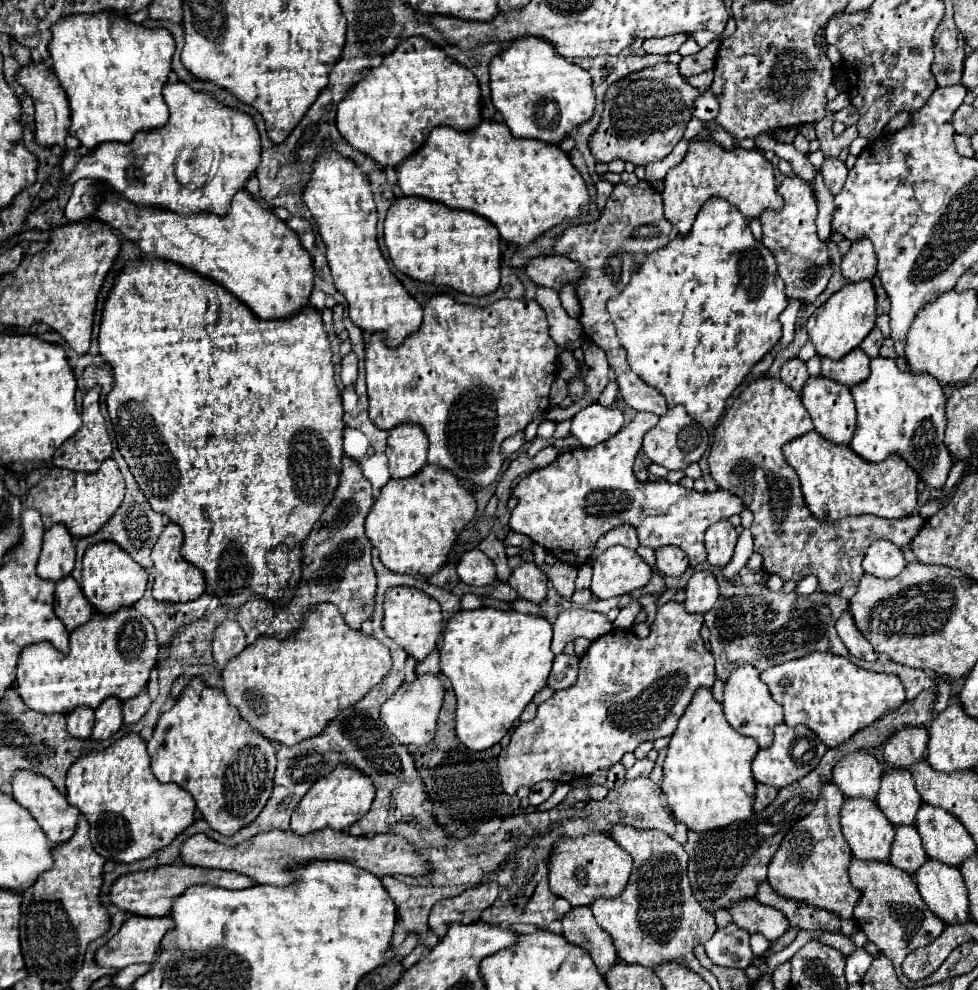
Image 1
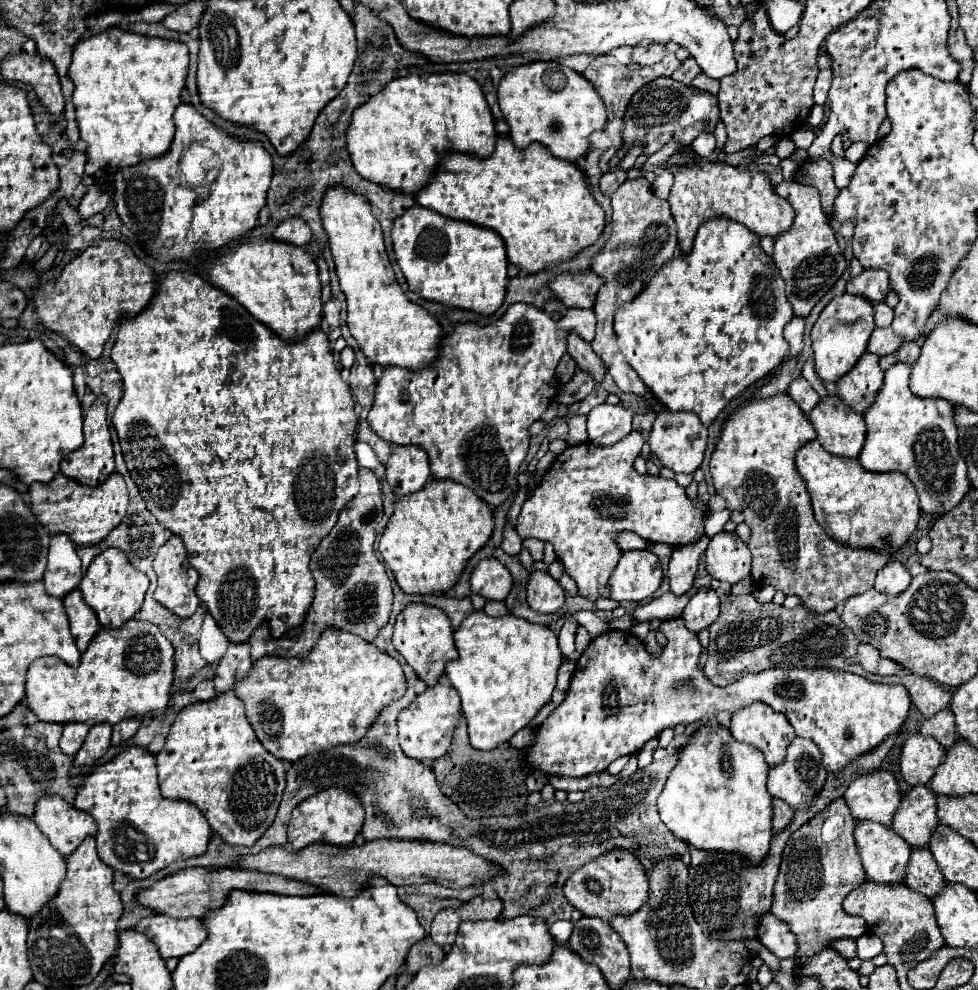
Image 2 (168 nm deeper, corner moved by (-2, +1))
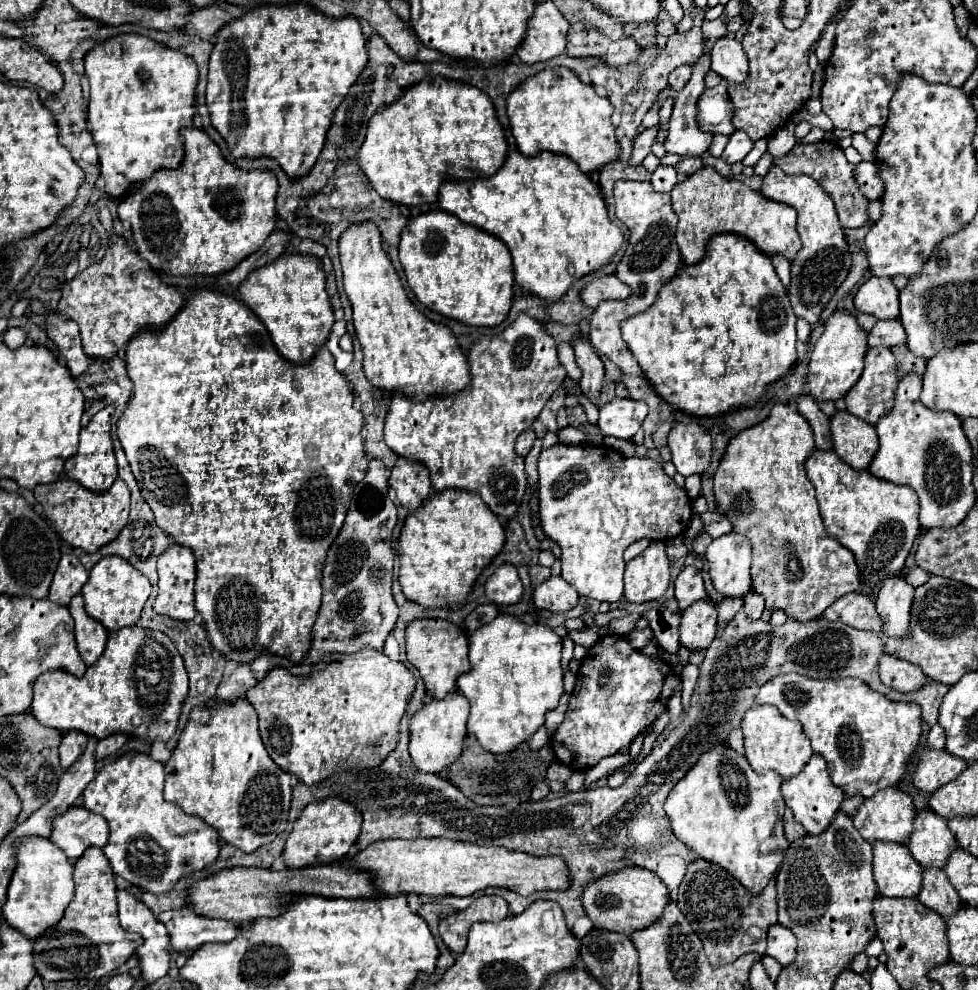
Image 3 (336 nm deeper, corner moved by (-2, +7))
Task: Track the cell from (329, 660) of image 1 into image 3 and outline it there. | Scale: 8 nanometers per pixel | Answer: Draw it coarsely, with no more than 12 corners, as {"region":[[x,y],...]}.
{"region":[[383,652],[247,692],[281,770],[377,770],[415,676]]}

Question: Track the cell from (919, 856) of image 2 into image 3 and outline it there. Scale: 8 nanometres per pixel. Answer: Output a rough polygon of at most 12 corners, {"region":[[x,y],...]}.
{"region":[[939,868],[923,870],[919,902],[943,918],[961,898]]}

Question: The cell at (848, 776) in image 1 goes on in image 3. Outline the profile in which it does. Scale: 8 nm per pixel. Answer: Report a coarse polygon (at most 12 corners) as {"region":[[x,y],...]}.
{"region":[[899,788],[863,800],[853,824],[867,842],[909,844],[917,810]]}

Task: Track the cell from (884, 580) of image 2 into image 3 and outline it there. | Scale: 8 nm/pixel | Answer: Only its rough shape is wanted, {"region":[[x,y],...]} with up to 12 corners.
{"region":[[901,576],[877,592],[883,634],[909,638],[915,588]]}

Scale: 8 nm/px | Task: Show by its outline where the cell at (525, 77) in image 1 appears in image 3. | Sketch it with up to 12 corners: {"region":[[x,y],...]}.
{"region":[[567,68],[507,98],[525,156],[591,174],[619,158],[613,106]]}

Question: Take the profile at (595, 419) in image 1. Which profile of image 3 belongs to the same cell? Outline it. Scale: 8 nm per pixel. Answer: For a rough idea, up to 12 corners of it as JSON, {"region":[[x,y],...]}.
{"region":[[613,398],[599,408],[605,436],[631,440],[649,408],[641,400]]}

